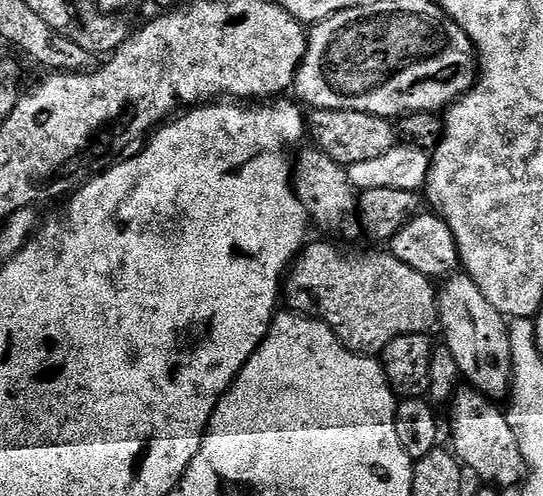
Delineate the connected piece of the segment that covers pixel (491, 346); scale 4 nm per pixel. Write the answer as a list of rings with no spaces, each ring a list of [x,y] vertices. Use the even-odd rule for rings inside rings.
[[[450,274],[444,277],[437,293],[437,319],[439,328],[445,331],[444,347],[455,354],[455,362],[462,377],[484,396],[508,397],[513,387],[513,351],[509,324],[506,317],[495,310],[487,298],[483,298],[483,290],[475,286],[468,274]]]

